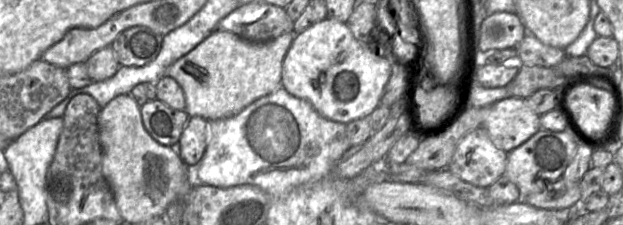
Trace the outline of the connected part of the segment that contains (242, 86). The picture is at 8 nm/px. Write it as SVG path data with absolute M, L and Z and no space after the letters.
M215 30L192 51L172 63L166 70L166 76L174 78L181 86L186 99L185 110L190 117L200 116L206 120L231 117L255 100L282 87L282 63L294 35L294 32L289 32L267 42L252 43L233 32Z

